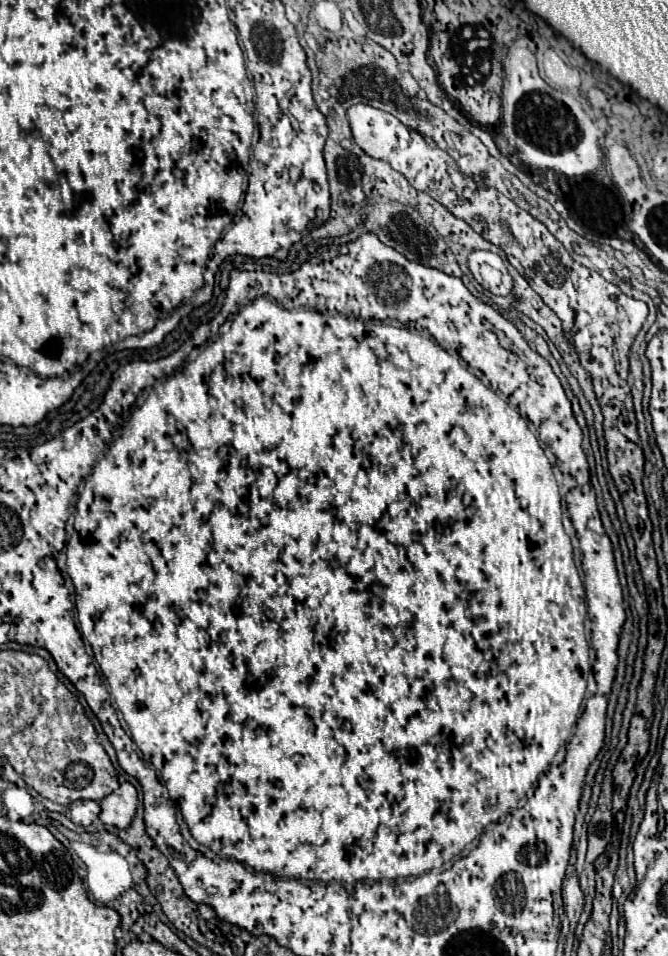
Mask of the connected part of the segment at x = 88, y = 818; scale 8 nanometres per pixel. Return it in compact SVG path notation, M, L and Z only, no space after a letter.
M73 801L69 807L67 807L67 815L73 823L77 825L83 825L83 827L89 827L97 815L99 815L99 803L97 801Z

